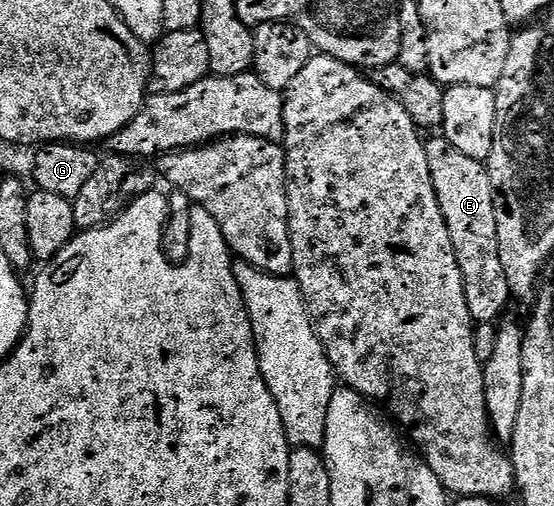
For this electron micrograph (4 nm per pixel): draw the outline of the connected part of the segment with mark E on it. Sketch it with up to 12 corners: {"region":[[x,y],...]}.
{"region":[[426,142],[472,322],[513,301],[484,162]]}

